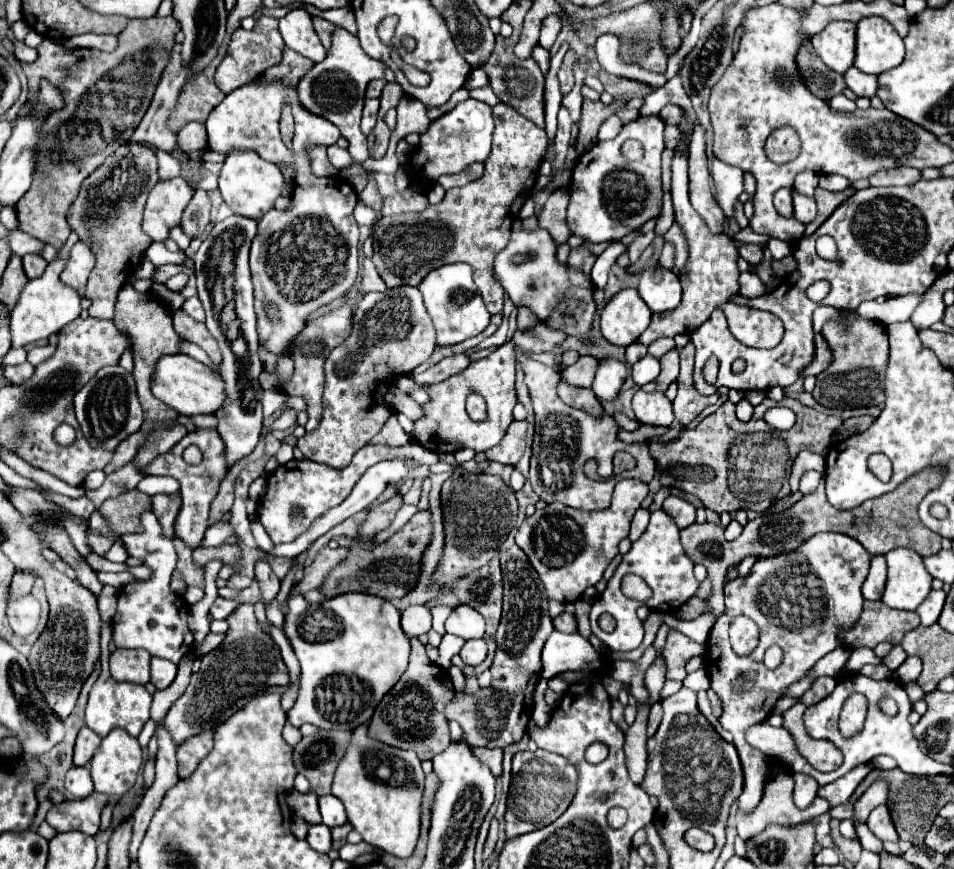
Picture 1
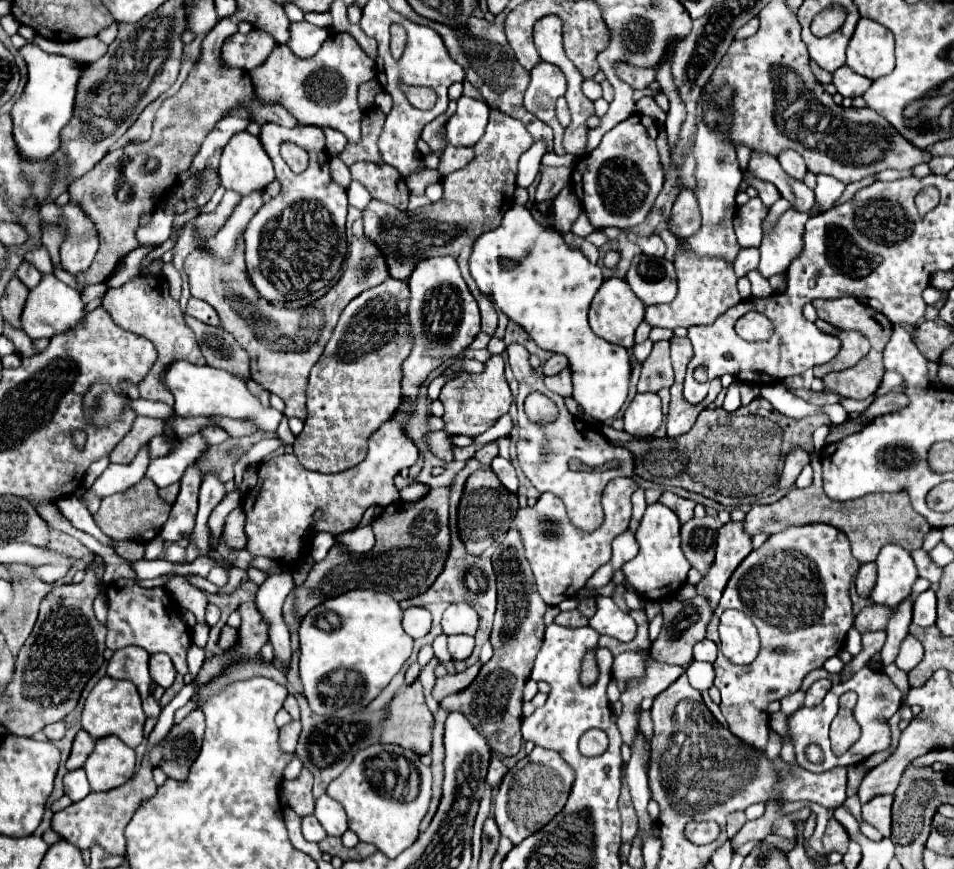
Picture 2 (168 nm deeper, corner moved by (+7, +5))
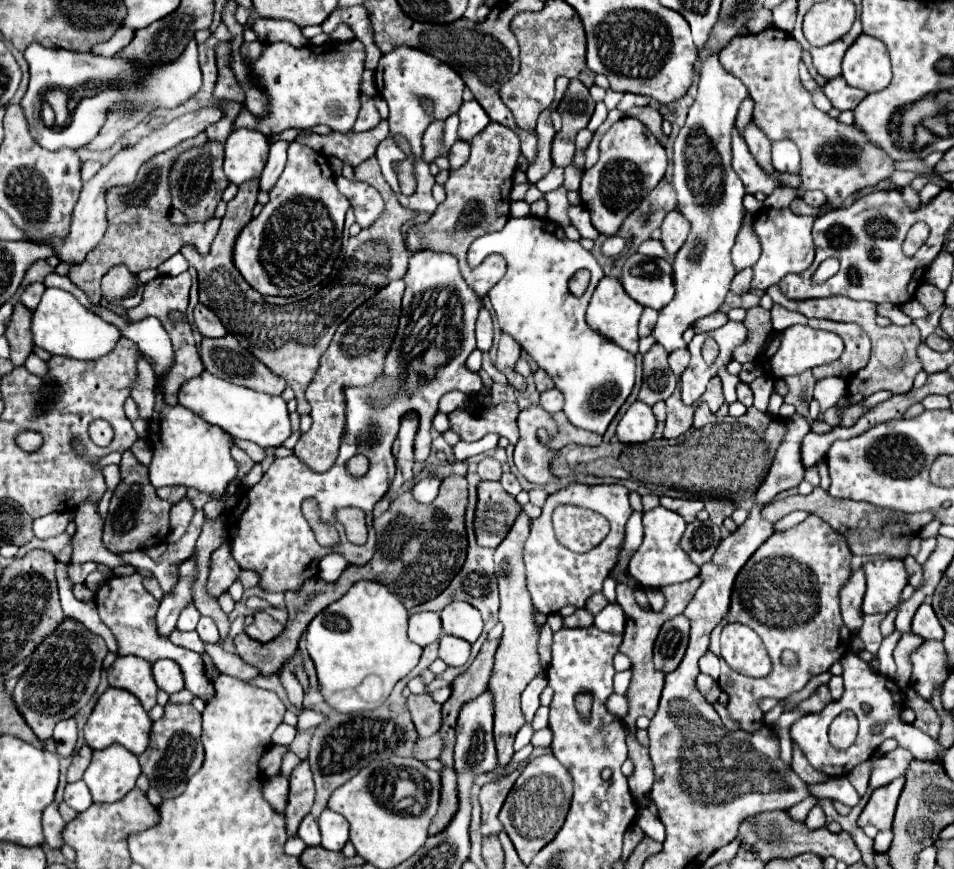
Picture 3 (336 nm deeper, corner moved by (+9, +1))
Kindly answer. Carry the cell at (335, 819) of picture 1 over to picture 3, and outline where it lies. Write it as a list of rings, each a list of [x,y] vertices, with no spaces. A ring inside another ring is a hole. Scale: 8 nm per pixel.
[[[326,808],[318,820],[320,832],[322,832],[322,846],[326,850],[342,850],[344,844],[348,842],[348,822],[344,816],[332,812]]]

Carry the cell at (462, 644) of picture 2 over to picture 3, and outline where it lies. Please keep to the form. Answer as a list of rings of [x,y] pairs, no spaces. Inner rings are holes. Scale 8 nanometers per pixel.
[[[444,634],[440,638],[440,660],[444,660],[448,666],[464,666],[470,658],[470,644],[462,638]]]

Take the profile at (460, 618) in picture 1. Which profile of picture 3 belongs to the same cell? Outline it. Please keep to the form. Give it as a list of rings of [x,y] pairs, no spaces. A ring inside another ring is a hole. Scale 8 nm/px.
[[[452,602],[442,610],[440,616],[442,616],[442,626],[446,634],[462,638],[470,644],[474,644],[482,634],[482,628],[484,628],[482,616],[468,602]]]

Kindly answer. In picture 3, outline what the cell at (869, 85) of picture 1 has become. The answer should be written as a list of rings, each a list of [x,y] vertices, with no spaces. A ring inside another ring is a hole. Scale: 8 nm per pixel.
[[[842,76],[830,80],[830,82],[824,86],[824,94],[826,94],[828,100],[832,102],[832,106],[838,108],[840,112],[844,112],[844,110],[854,110],[854,108],[866,98],[864,92],[860,92],[858,88],[848,86]]]

